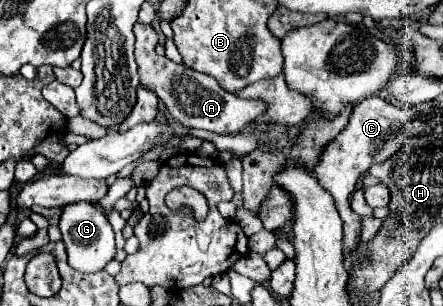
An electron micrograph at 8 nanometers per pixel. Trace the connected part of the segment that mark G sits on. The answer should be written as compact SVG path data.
M86 201L80 203L70 203L62 209L60 215L60 231L62 231L62 241L66 245L68 251L68 263L74 269L80 269L84 273L92 273L92 271L100 271L104 269L104 265L114 259L116 253L116 245L114 245L114 231L112 225L108 223L108 219L92 205Z

